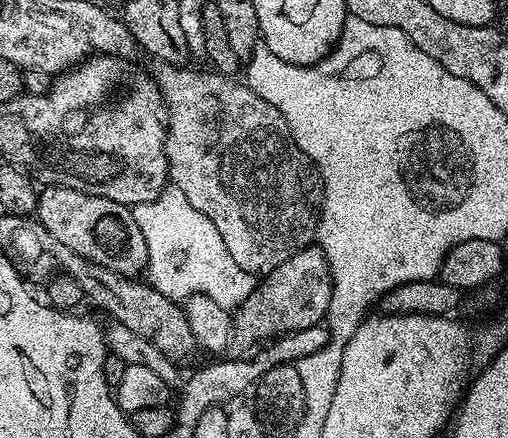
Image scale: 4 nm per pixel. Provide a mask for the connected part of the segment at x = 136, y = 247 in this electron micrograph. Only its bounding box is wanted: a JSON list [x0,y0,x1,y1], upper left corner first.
[35,185,149,277]

